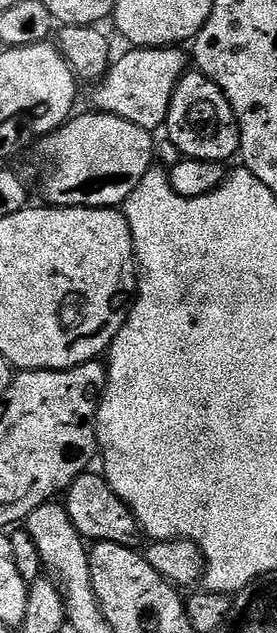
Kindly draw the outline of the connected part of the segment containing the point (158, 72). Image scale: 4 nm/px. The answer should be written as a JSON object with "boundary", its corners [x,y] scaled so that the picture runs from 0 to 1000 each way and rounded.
{"boundary":[[[635,71],[462,77],[422,100],[415,95],[394,104],[386,115],[336,136],[350,137],[332,144],[329,167],[343,174],[484,191],[484,197],[542,209],[560,209],[563,201],[588,202],[606,193],[606,174],[628,153],[628,141],[671,115],[664,87],[650,79]]]}

